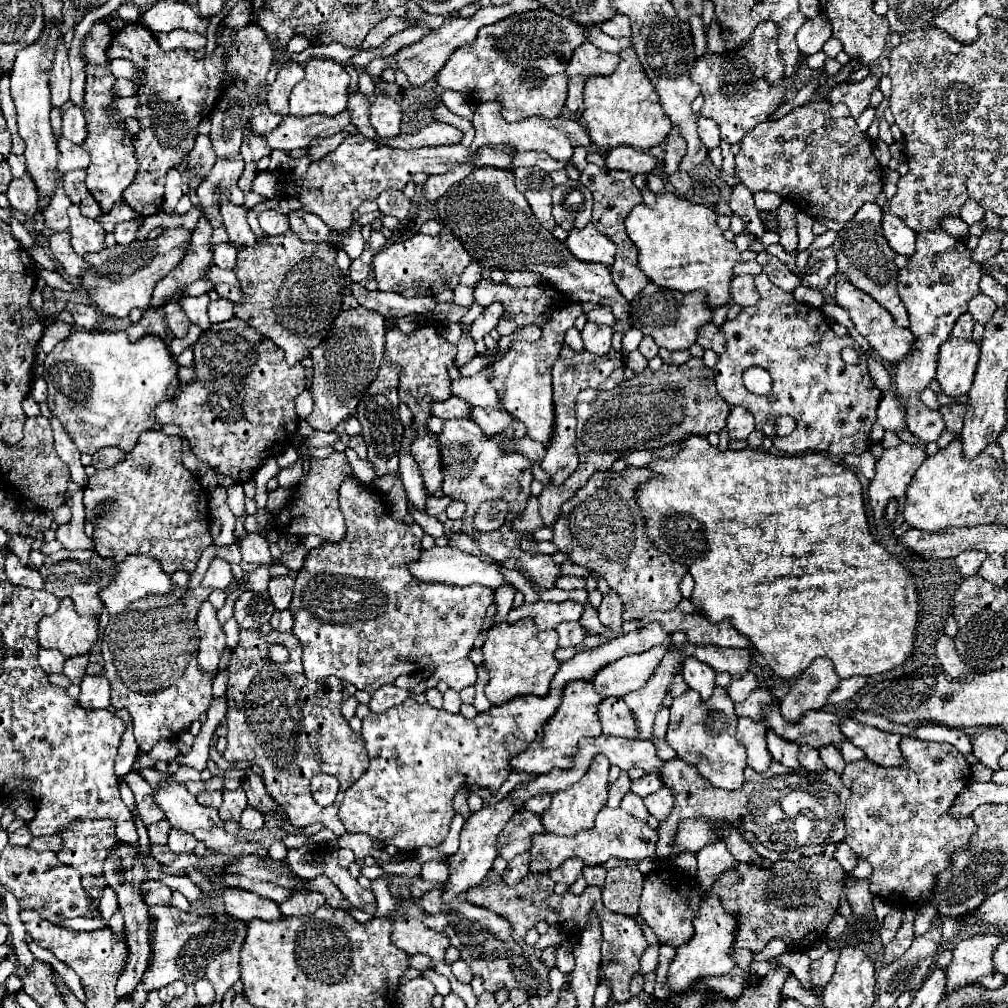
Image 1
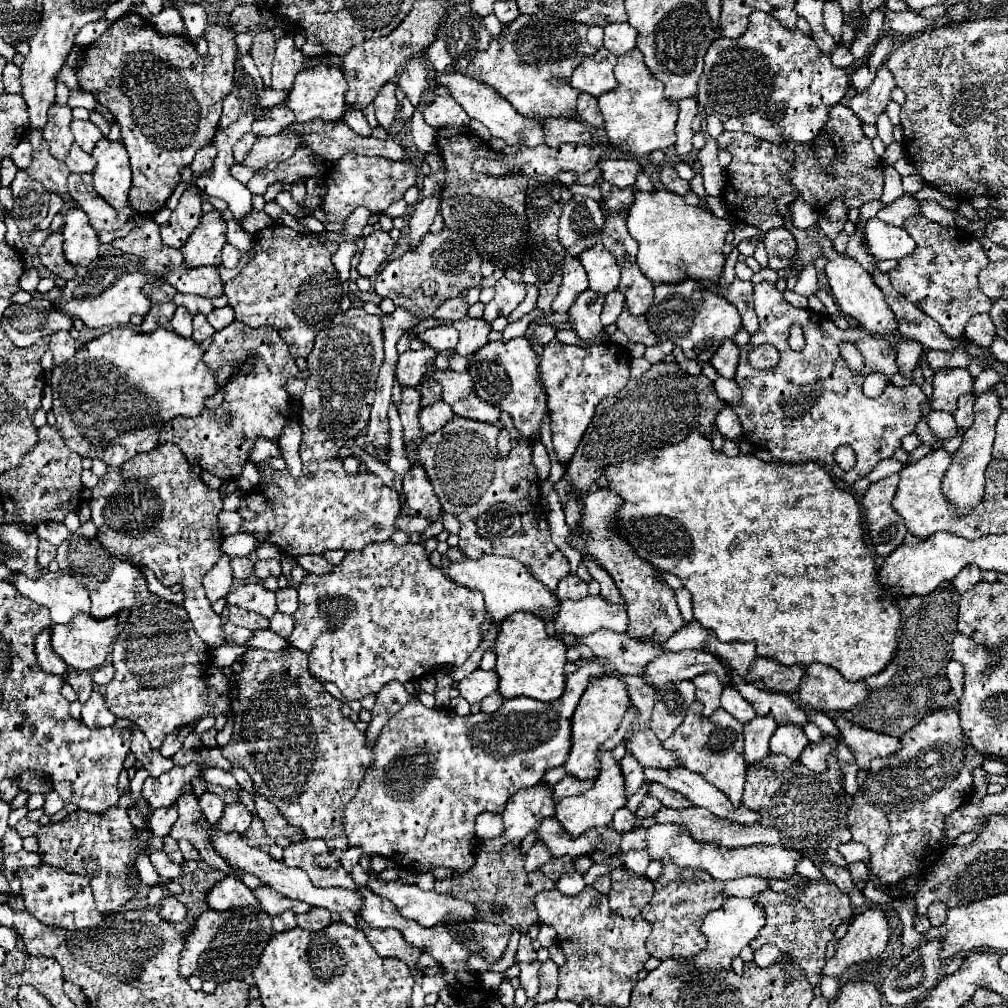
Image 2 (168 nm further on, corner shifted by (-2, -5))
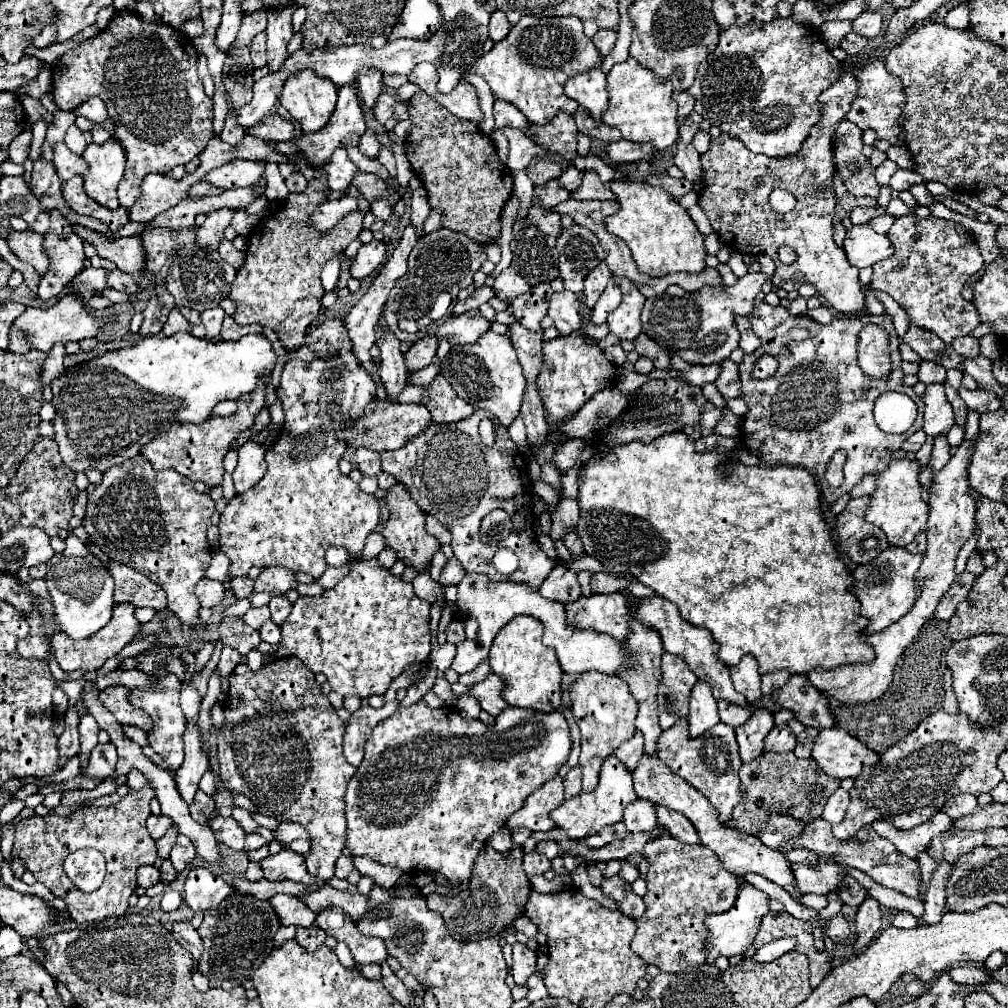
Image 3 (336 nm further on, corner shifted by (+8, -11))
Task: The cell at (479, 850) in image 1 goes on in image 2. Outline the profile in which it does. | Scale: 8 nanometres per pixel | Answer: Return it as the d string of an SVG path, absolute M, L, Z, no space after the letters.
M539 783L535 787L519 789L509 801L505 811L501 813L503 823L505 823L505 833L503 837L513 841L513 839L523 839L527 833L535 831L537 825L545 817L555 815L555 801L553 801L553 787Z

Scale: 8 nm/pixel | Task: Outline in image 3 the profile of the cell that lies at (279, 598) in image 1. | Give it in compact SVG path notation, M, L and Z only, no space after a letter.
M279 595L279 597L273 597L269 601L269 609L271 609L271 619L277 623L277 625L283 625L285 619L289 617L291 613L291 603L287 601L287 597Z

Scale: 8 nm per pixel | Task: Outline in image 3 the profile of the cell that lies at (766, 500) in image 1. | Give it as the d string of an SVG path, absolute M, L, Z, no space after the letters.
M671 433L655 439L655 443L627 443L617 447L607 457L605 455L591 455L585 463L585 473L579 475L579 509L581 519L577 523L579 537L583 541L583 549L587 555L597 557L607 569L615 573L633 573L641 583L649 585L657 591L657 595L665 597L667 601L675 603L681 617L695 625L705 627L715 635L719 641L719 659L727 665L735 665L741 661L745 653L751 653L757 661L759 673L771 673L779 669L787 669L791 673L809 673L815 667L833 669L839 665L853 665L853 663L871 663L875 659L875 649L867 643L865 627L869 621L861 615L861 603L855 599L853 593L853 573L841 559L831 527L821 509L821 497L817 491L815 477L803 467L745 467L733 457L707 453L701 455L695 451L691 437L685 433Z

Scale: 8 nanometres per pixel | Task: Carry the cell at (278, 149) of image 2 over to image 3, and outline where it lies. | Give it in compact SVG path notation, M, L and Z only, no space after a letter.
M235 159L231 163L225 163L223 167L207 173L205 181L213 183L217 187L223 187L223 189L255 185L263 175L263 165L265 165L265 161Z

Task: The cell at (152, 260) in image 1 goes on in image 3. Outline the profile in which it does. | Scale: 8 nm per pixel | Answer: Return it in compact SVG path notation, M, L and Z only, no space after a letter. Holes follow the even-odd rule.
M87 267L73 277L73 281L67 285L69 291L55 305L45 307L45 309L27 307L25 313L15 319L15 325L13 325L13 331L9 337L11 339L9 349L13 353L27 353L29 349L39 349L39 351L47 353L55 343L67 343L67 341L79 341L85 337L97 337L101 327L113 315L113 309L105 309L97 317L95 311L89 307L89 299L103 297L101 291L109 287L107 285L107 273L109 273L109 269ZM107 313L109 313L109 317L107 317Z

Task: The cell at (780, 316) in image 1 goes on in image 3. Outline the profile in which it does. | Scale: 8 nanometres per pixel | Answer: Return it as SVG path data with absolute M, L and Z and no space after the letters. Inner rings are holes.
M755 299L753 311L747 315L753 333L761 339L761 347L755 349L751 355L743 357L743 363L739 365L739 377L741 377L741 399L747 403L749 413L743 417L741 421L741 433L739 433L739 441L741 447L747 449L751 455L755 455L763 465L799 465L807 471L811 471L821 487L821 493L825 497L827 503L835 503L841 495L849 493L853 489L855 483L859 483L859 479L865 473L879 473L885 471L891 455L901 447L901 443L913 435L915 431L919 431L923 427L923 409L925 403L921 397L915 395L915 391L911 387L903 385L903 371L901 371L901 355L899 355L899 345L901 339L893 327L893 321L885 315L885 317L877 317L877 315L859 315L859 317L847 317L847 315L839 315L833 319L831 325L821 325L817 321L813 321L807 315L791 315L787 313L785 307L777 305L769 305L767 301L759 301ZM875 323L879 327L883 327L889 335L889 353L891 353L891 373L885 379L875 379L867 373L861 371L859 363L857 363L857 337L859 331L869 325ZM759 355L773 355L779 361L779 369L773 377L769 379L751 379L751 367L755 363L755 359ZM887 391L901 391L905 395L909 395L915 405L917 405L917 419L911 425L909 433L901 433L901 435L889 435L883 433L877 423L873 421L873 405L877 401L877 397L881 393ZM837 449L845 449L847 453L847 463L845 463L845 481L841 487L831 487L825 479L825 465L829 463L829 459L833 457L833 453Z

